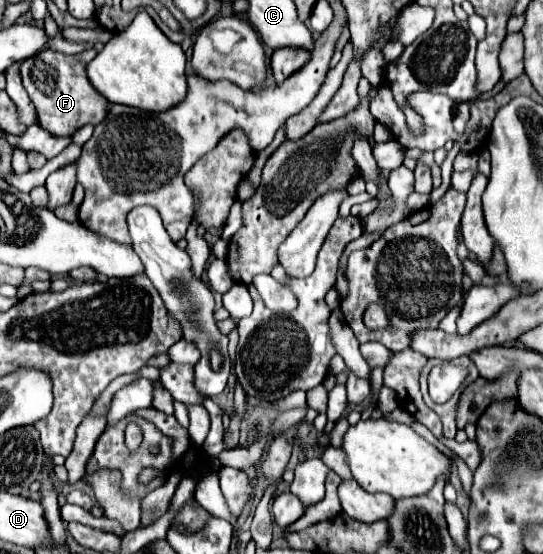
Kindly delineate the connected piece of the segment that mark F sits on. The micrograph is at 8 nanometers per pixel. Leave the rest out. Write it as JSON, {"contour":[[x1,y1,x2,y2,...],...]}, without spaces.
{"contour":[[43,50,35,58,27,58,21,64,23,86,35,104,37,122,53,136,73,136,85,124,99,124,107,116,109,102,103,98,89,82,85,74,85,64,95,56,95,50,85,50,73,56,55,50]]}

